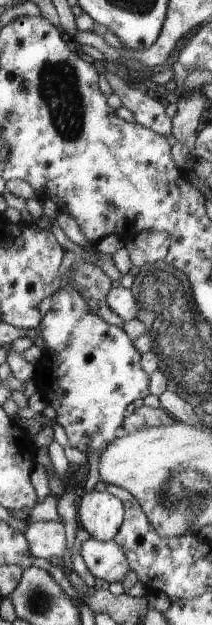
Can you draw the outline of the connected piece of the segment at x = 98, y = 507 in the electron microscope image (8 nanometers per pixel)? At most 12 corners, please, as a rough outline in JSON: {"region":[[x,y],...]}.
{"region":[[109,491],[83,494],[78,518],[92,538],[113,540],[123,502]]}

